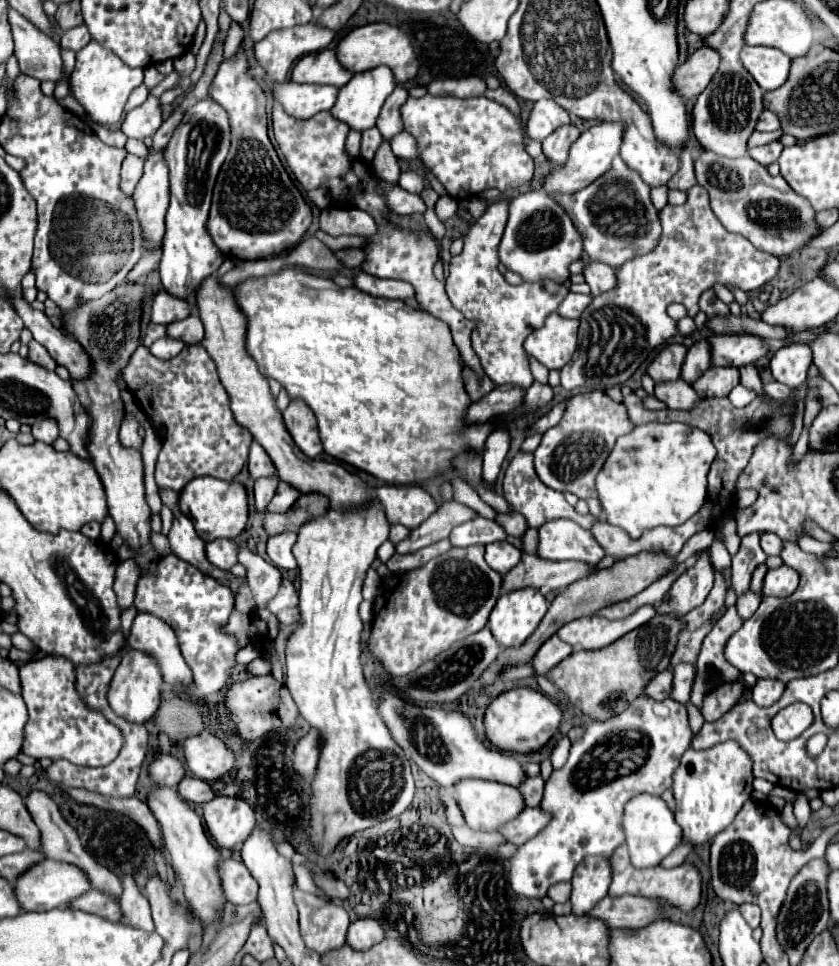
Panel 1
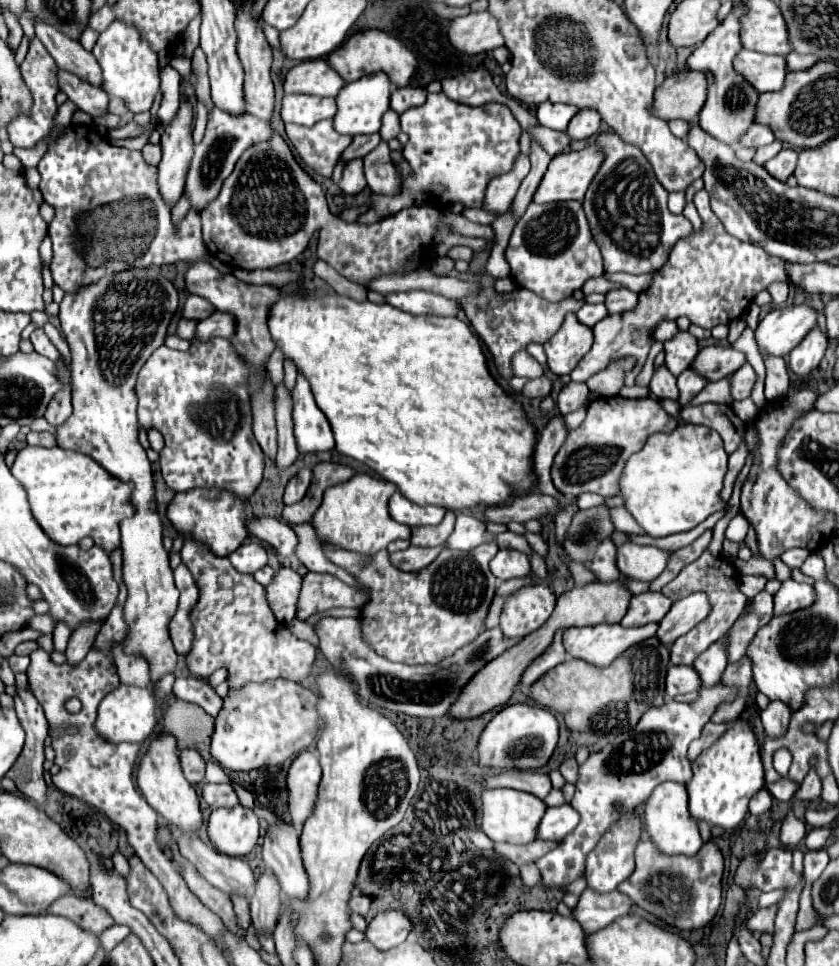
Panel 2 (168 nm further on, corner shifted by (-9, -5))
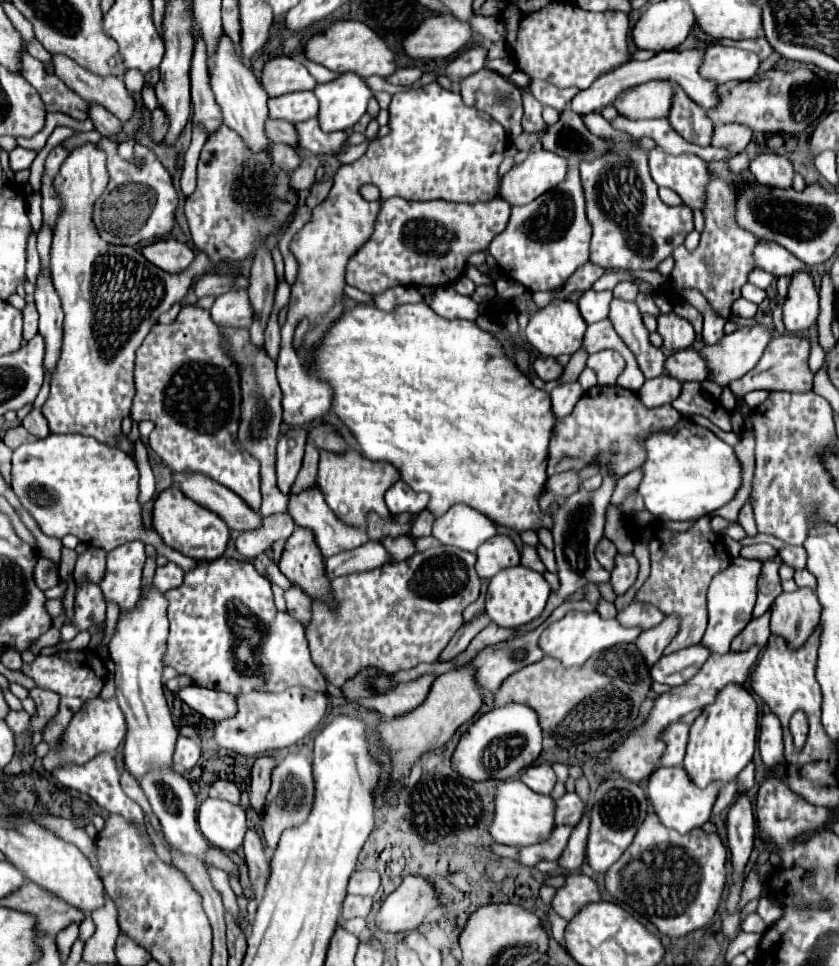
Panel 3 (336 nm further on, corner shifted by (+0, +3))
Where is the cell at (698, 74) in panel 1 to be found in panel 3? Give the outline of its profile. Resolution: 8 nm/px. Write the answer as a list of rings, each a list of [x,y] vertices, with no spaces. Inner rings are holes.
[[[650,80],[632,90],[624,90],[616,98],[614,108],[620,116],[630,120],[642,118],[666,118],[668,106],[672,104],[672,84],[666,80]]]

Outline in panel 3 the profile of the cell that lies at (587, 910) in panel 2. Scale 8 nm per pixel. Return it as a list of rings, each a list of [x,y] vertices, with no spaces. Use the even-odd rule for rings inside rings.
[[[574,872],[574,874],[568,874],[564,886],[556,890],[552,898],[552,908],[558,916],[562,916],[564,920],[570,920],[584,904],[598,902],[598,900],[600,900],[600,892],[596,882],[586,874]]]

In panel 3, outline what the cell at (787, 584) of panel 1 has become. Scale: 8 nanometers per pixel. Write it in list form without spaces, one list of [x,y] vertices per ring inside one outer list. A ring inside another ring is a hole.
[[[810,588],[782,592],[772,604],[772,634],[782,636],[792,650],[802,648],[820,624],[820,602]]]

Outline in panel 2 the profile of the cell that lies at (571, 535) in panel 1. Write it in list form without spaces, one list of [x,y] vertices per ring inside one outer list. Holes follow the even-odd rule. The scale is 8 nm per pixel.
[[[605,538],[597,546],[593,558],[589,562],[585,562],[585,566],[601,582],[613,582],[613,580],[617,580],[621,576],[621,572],[617,570],[617,564],[615,564],[615,544],[613,544],[613,540]]]

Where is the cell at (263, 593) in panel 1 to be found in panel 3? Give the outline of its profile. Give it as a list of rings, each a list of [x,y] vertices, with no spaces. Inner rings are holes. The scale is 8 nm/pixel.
[[[292,586],[290,590],[284,592],[286,598],[286,610],[292,618],[296,618],[304,628],[310,624],[312,620],[312,600],[296,586]]]

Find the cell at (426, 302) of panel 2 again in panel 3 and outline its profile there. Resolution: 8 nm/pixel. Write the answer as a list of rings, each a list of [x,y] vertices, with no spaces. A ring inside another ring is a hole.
[[[452,286],[438,288],[434,292],[430,306],[438,316],[444,316],[450,320],[454,320],[454,318],[476,320],[478,318],[478,304],[472,298],[458,294]]]

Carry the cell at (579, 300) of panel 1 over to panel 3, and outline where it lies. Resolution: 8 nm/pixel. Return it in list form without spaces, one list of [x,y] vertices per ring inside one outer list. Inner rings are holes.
[[[588,290],[588,292],[582,294],[582,298],[578,302],[578,308],[582,312],[582,318],[588,324],[594,324],[594,322],[600,322],[600,320],[608,318],[610,302],[612,302],[612,292],[608,292],[608,290],[606,292]]]

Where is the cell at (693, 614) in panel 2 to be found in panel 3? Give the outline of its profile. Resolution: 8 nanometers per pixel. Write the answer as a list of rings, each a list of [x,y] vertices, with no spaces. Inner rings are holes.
[[[666,616],[664,622],[660,622],[660,626],[646,630],[638,636],[636,646],[642,652],[642,658],[648,668],[652,668],[662,658],[664,648],[672,642],[672,638],[676,636],[676,630],[678,630],[678,618]]]

